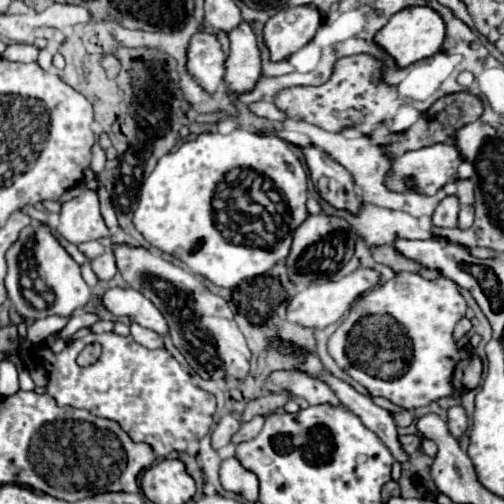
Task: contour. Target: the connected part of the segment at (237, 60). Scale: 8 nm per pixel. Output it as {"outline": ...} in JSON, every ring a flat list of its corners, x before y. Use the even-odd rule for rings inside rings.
{"outline":[[241,22,229,32,231,48,225,60,225,86,231,94,241,96,251,92,261,78,261,58,257,38,247,22]]}

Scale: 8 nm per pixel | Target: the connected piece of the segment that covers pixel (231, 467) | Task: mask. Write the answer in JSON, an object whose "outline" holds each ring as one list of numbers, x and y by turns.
{"outline":[[235,458,223,460,219,468,219,480,227,492,235,492,249,502,257,502,259,498,257,478,251,472,247,472,245,468,241,468,241,464]]}

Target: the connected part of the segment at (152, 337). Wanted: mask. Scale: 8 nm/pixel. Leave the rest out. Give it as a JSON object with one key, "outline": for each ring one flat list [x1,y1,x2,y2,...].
{"outline":[[131,324,131,336,133,336,135,342,139,342,141,346,145,346,149,350,153,350,153,348,165,348,163,338,157,332,143,330,143,326,139,326,139,324]]}

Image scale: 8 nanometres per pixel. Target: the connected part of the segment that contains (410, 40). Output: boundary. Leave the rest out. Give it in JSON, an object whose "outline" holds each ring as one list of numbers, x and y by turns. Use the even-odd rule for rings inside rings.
{"outline":[[411,6,389,18,389,22,375,34,373,42,381,46,397,64,397,68,407,68,413,62,429,58,441,52,441,44,445,38,445,24,437,12,427,6]]}

